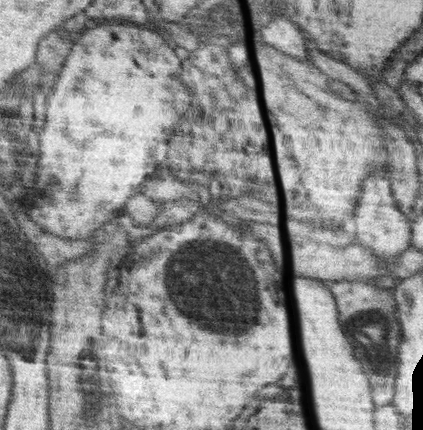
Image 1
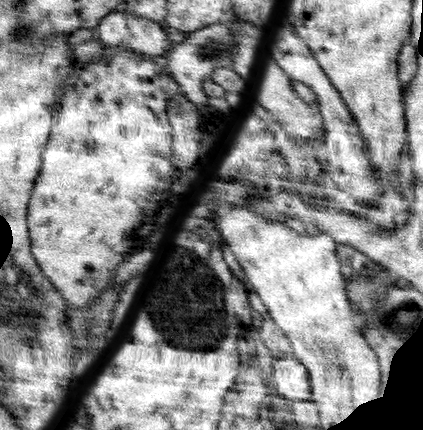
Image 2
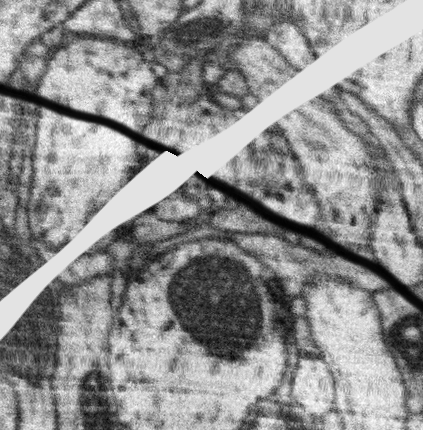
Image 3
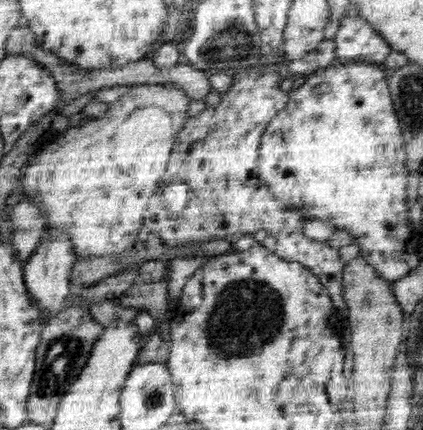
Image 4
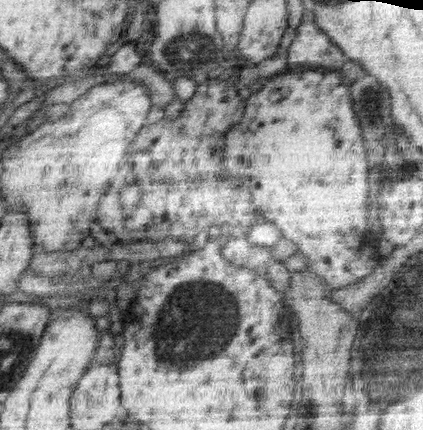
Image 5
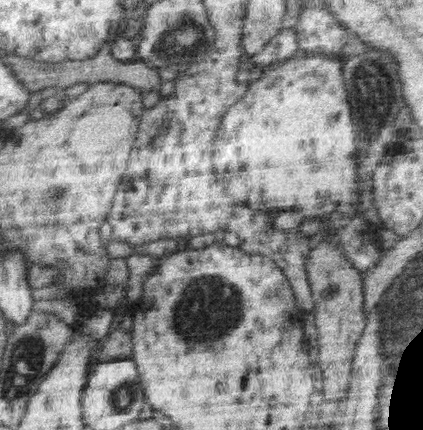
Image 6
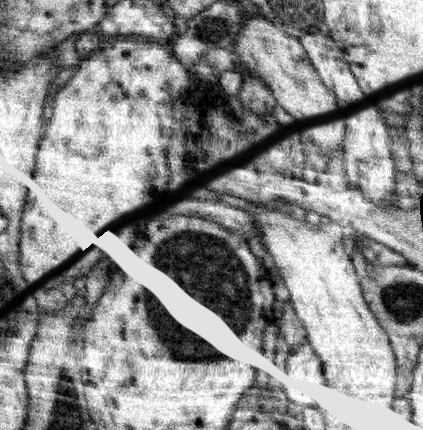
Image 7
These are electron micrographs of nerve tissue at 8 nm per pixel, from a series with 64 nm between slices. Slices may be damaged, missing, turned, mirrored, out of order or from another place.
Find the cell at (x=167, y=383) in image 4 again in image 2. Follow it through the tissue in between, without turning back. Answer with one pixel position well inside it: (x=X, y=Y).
(x=292, y=382)

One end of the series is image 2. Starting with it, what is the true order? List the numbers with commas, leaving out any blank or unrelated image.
2, 7, 3, 1, 5, 4, 6

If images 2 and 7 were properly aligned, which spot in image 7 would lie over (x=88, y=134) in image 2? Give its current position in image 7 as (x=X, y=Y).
(x=81, y=135)

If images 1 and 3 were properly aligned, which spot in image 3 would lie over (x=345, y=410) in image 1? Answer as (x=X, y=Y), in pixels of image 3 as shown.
(x=380, y=419)

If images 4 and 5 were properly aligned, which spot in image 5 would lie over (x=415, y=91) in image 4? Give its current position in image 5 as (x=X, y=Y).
(x=373, y=99)

